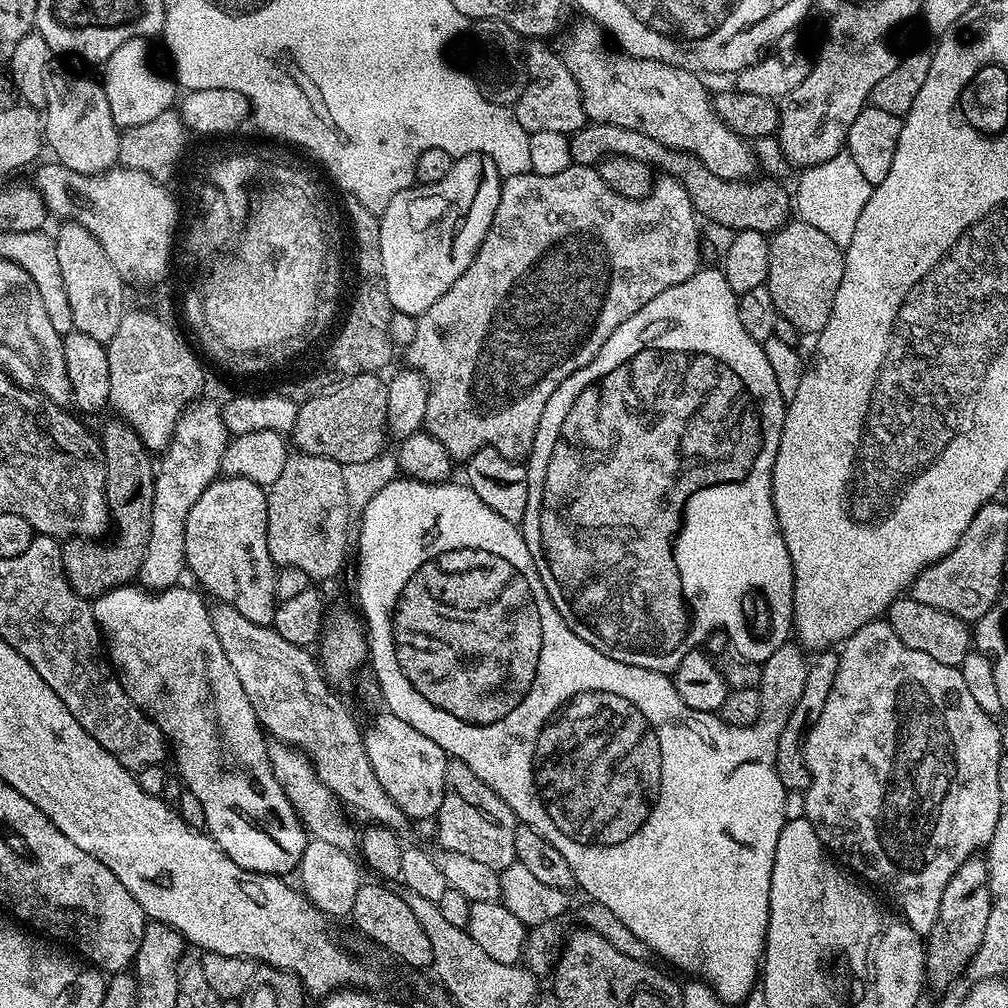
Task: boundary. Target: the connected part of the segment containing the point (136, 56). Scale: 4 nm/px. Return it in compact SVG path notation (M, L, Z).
M144 38L122 42L122 46L118 46L118 50L114 50L102 64L104 68L102 85L110 104L111 117L120 130L130 126L143 126L153 118L158 118L158 114L169 111L178 100L177 81L159 76L148 65L148 44L149 41Z

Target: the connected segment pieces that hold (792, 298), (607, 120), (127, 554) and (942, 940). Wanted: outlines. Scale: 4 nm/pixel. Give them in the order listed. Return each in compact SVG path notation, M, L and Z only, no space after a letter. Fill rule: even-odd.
M796 218L771 233L768 241L770 270L767 288L779 319L790 322L801 334L818 334L834 310L834 294L844 273L844 249L814 226Z
M580 18L572 28L572 40L562 41L558 51L566 70L570 70L570 74L574 74L574 82L578 82L584 115L591 123L638 130L638 134L646 134L646 138L654 138L668 148L689 152L702 162L702 166L706 166L706 170L710 170L710 174L718 174L718 178L723 180L746 180L757 175L753 145L721 122L713 97L710 92L708 96L708 88L697 73L664 64L660 60L631 56L629 52L609 43L604 29L587 18Z
M112 418L101 432L98 443L104 462L104 493L108 499L111 523L116 537L109 544L96 538L68 538L62 544L62 566L70 586L85 598L95 598L115 588L131 585L139 577L140 567L150 542L150 518L154 498L154 456L131 424Z
M983 855L972 856L946 882L938 906L937 921L925 937L924 971L929 987L945 991L954 984L967 969L973 954L985 937L986 925L994 907L994 898L989 890L990 874L988 862Z

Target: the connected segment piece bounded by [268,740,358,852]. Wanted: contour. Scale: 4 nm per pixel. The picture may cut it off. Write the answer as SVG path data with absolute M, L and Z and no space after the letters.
M272 740L269 743L268 757L274 770L274 778L278 778L278 786L282 786L286 798L300 817L300 822L309 837L313 840L331 842L333 846L338 846L338 850L352 852L358 844L357 829L352 829L351 822L344 817L345 805L323 784L322 778L318 778L311 758L300 749L284 744L280 740Z

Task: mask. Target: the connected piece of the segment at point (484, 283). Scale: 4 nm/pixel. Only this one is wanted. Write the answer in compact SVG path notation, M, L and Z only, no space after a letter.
M569 163L568 168L562 170L562 174L543 176L529 170L522 174L503 177L500 186L500 197L498 198L498 210L494 210L494 222L490 226L486 238L482 238L482 246L478 250L474 262L470 262L470 266L466 266L466 274L462 274L462 278L458 278L458 282L454 282L454 286L450 286L450 290L446 290L446 294L442 294L442 298L438 298L438 302L434 302L434 306L430 306L430 310L423 312L415 321L416 333L413 334L412 341L408 344L408 360L412 363L409 365L415 371L421 372L424 375L424 380L428 384L428 397L426 398L426 414L424 415L423 427L434 438L438 438L438 442L442 442L442 446L446 446L446 450L452 455L453 461L466 462L474 453L483 448L493 448L498 450L498 454L502 454L506 458L523 461L534 446L534 438L538 434L538 422L542 422L542 410L546 410L546 402L550 402L550 394L554 394L554 390L558 390L560 383L567 376L582 370L582 366L586 366L592 361L598 354L598 350L602 350L606 338L610 338L610 334L614 334L614 330L618 330L618 326L622 326L622 322L626 322L626 318L632 317L633 314L638 314L638 310L642 310L642 306L646 306L646 302L654 302L654 298L658 298L658 294L662 294L662 290L670 290L670 286L678 286L682 282L686 282L686 278L690 278L695 272L700 271L702 267L702 261L700 261L700 232L696 229L696 220L698 221L698 213L696 207L692 205L690 194L686 192L679 180L667 174L661 175L653 183L651 194L641 200L631 200L614 190L610 190L610 186L606 186L606 182L602 182L599 171L587 164Z

